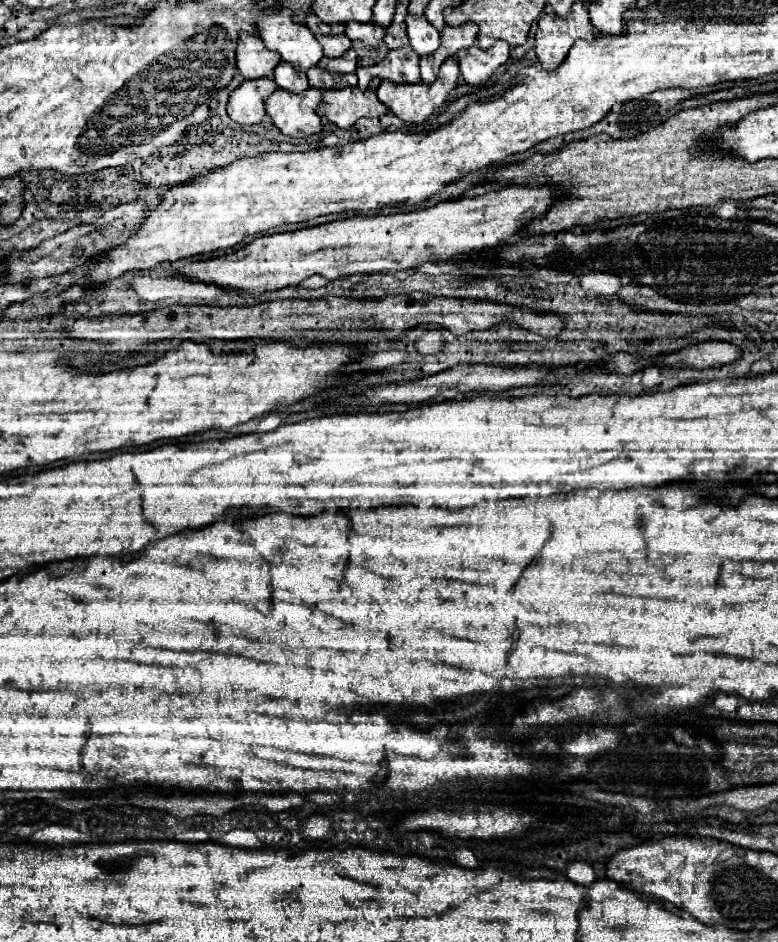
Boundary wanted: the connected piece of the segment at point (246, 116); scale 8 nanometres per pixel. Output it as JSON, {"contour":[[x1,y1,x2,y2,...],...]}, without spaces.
{"contour":[[274,79,244,81,228,99,228,117,240,125,256,125,264,119,264,103,276,91]]}

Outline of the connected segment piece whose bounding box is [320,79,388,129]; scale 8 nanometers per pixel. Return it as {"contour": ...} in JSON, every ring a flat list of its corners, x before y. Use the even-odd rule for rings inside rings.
{"contour":[[374,79,366,91,360,91,358,87,342,91,322,91,320,115,340,129,352,129,356,121,364,117,386,115,386,105,376,97,378,85,380,81]]}

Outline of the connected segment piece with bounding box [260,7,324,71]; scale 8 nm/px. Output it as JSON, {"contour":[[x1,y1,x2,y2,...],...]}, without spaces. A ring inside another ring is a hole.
{"contour":[[284,7,260,21,260,39,270,51,278,51,296,71,308,71,324,57,314,33,306,25,296,23,290,9]]}

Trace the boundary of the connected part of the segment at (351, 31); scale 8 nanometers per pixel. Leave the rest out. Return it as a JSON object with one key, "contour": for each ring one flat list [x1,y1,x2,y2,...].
{"contour":[[348,21,346,23,346,37,352,41,362,41,368,47,378,47,384,41,384,29,370,23,358,23,358,21]]}

